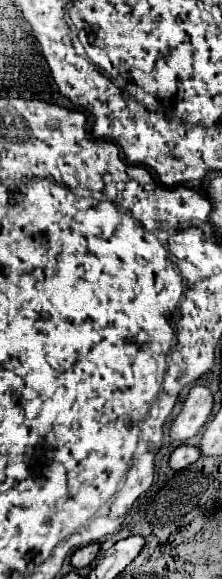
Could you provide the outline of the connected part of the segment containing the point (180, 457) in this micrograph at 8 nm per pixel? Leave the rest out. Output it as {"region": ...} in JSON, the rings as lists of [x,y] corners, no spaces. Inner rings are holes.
{"region":[[[182,444],[182,446],[178,446],[178,448],[170,454],[168,466],[170,466],[170,470],[182,470],[182,468],[190,466],[192,462],[196,462],[198,458],[200,458],[198,448],[188,446],[188,444]]]}

